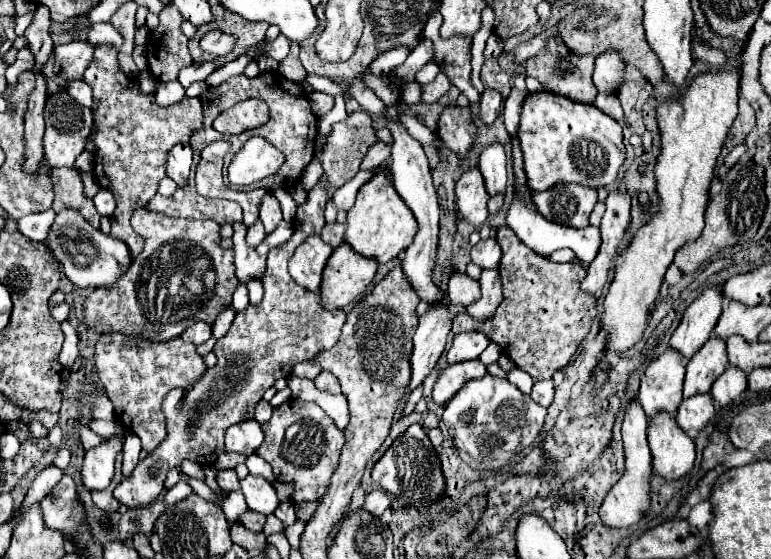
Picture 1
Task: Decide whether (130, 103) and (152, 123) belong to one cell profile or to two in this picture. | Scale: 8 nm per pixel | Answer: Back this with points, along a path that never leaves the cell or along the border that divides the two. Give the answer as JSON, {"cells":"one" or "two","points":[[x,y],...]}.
{"cells":"one","points":[[140,115]]}

